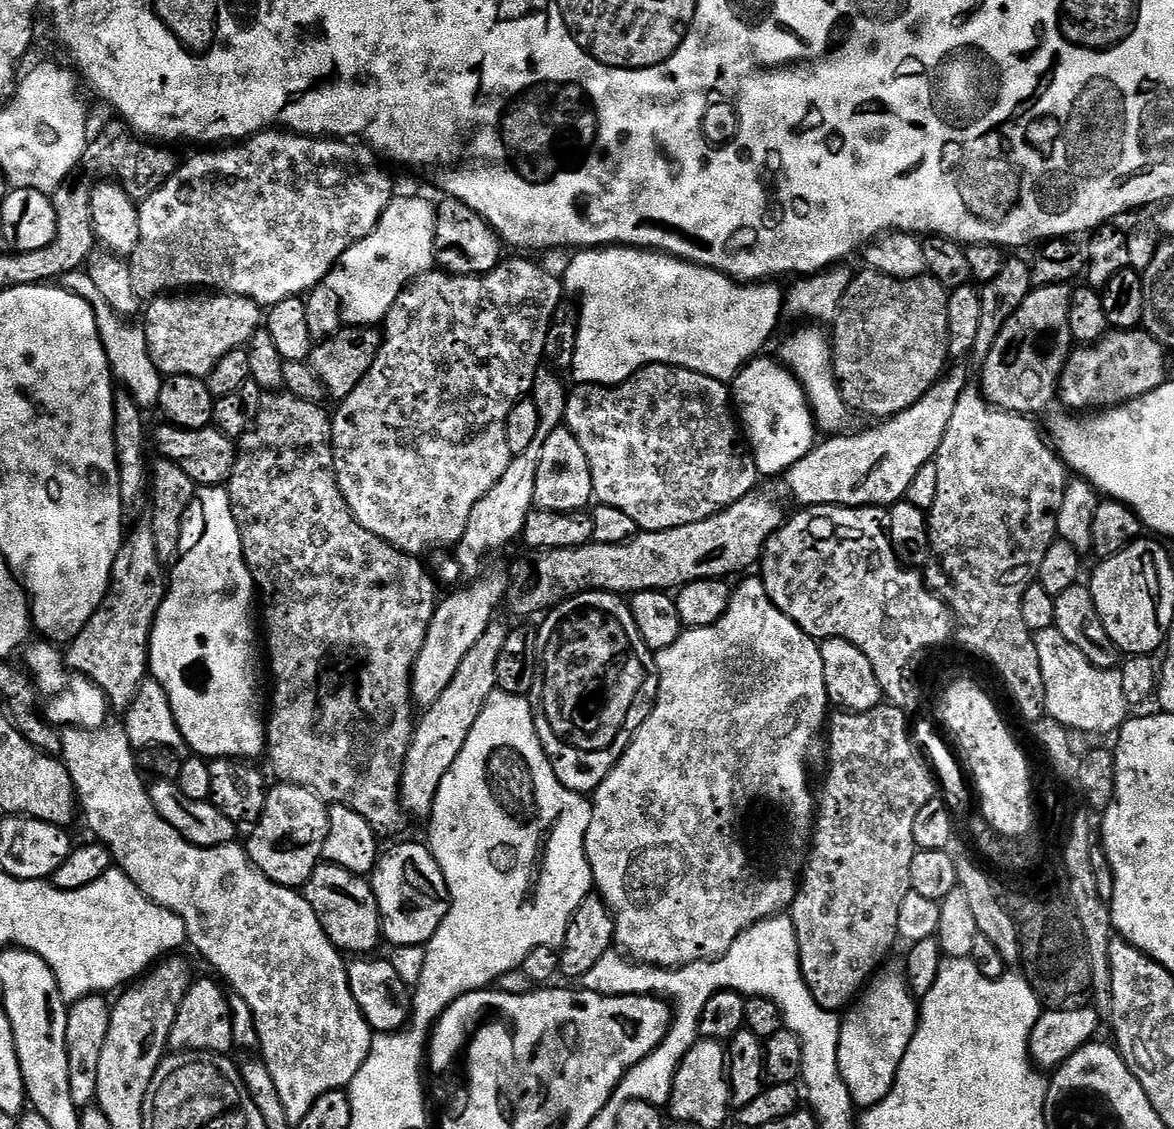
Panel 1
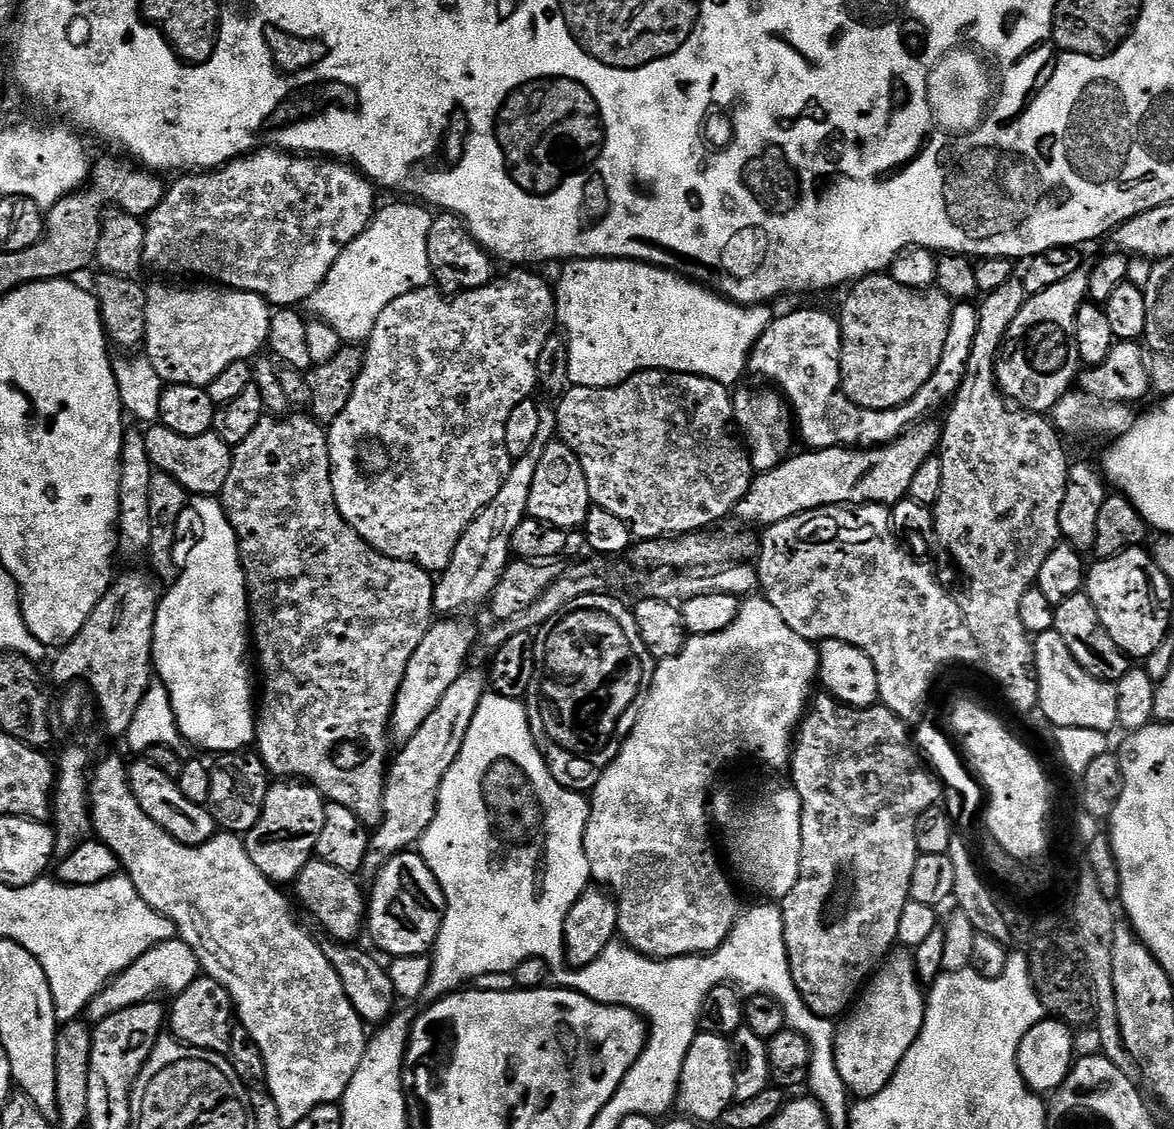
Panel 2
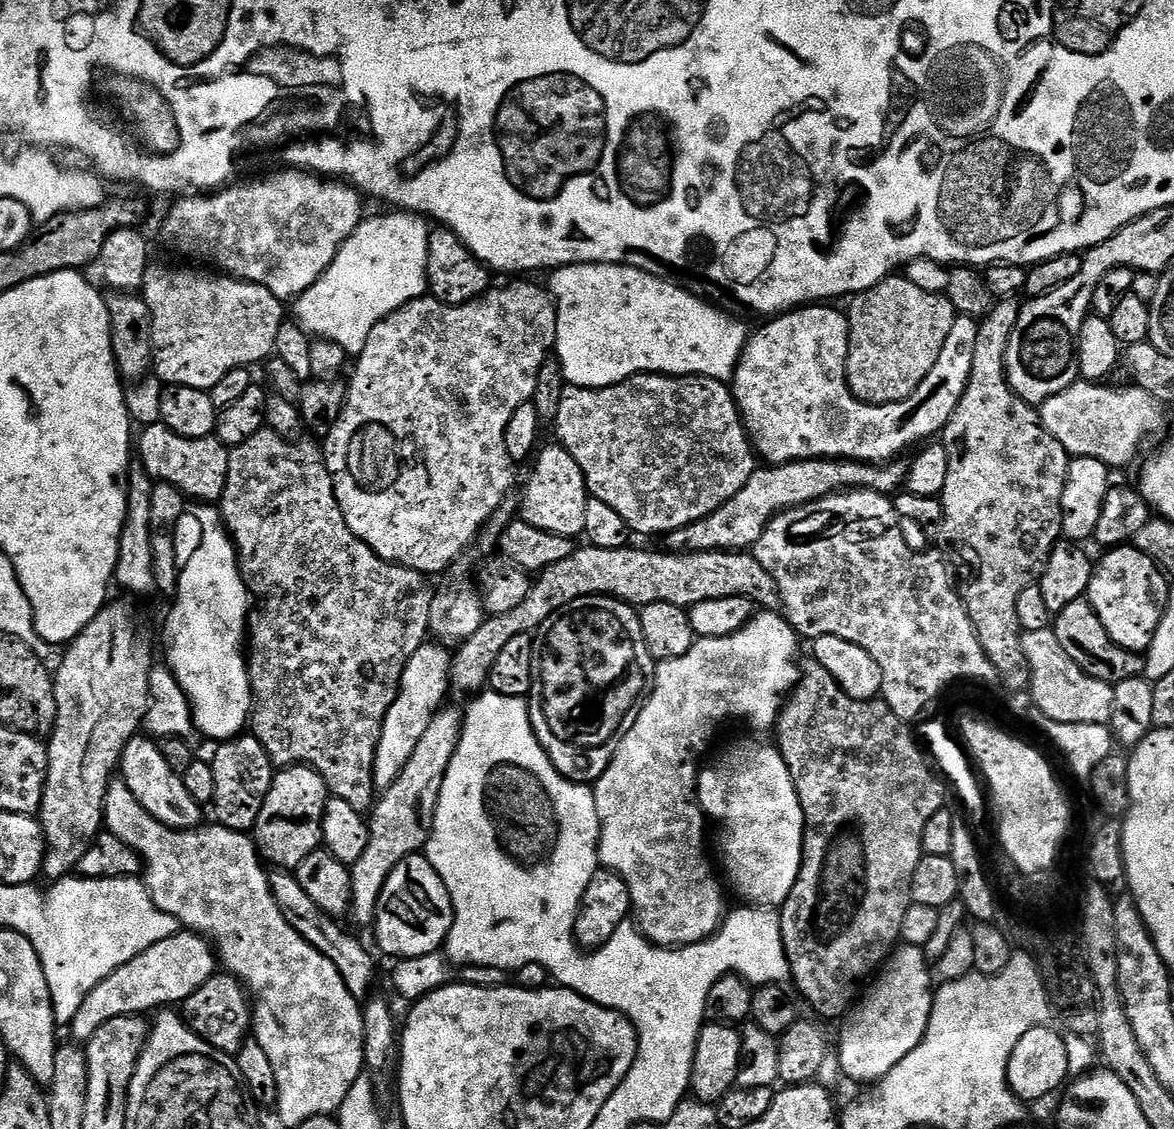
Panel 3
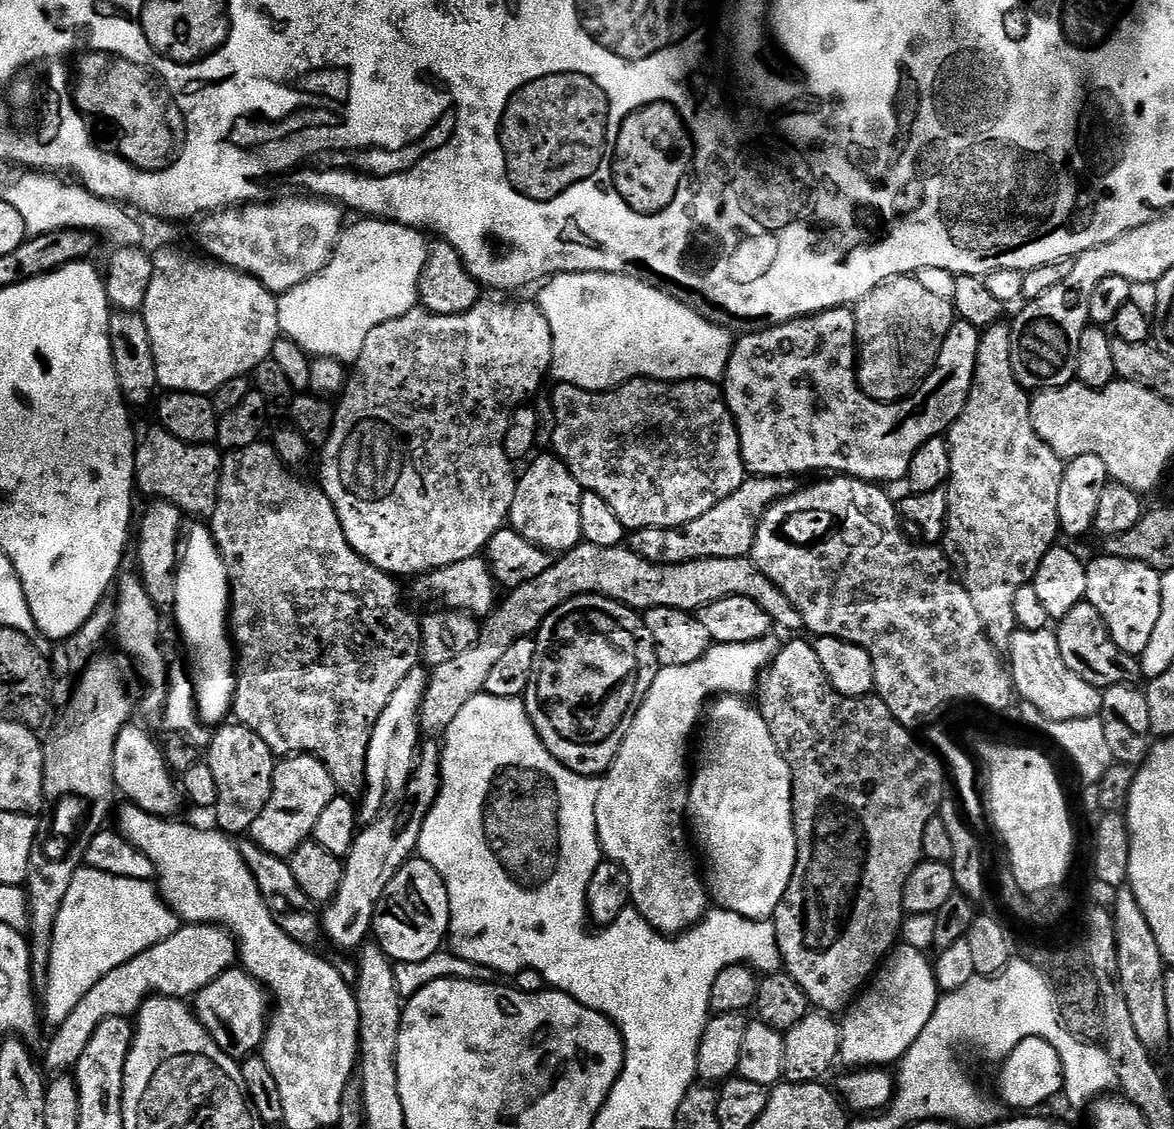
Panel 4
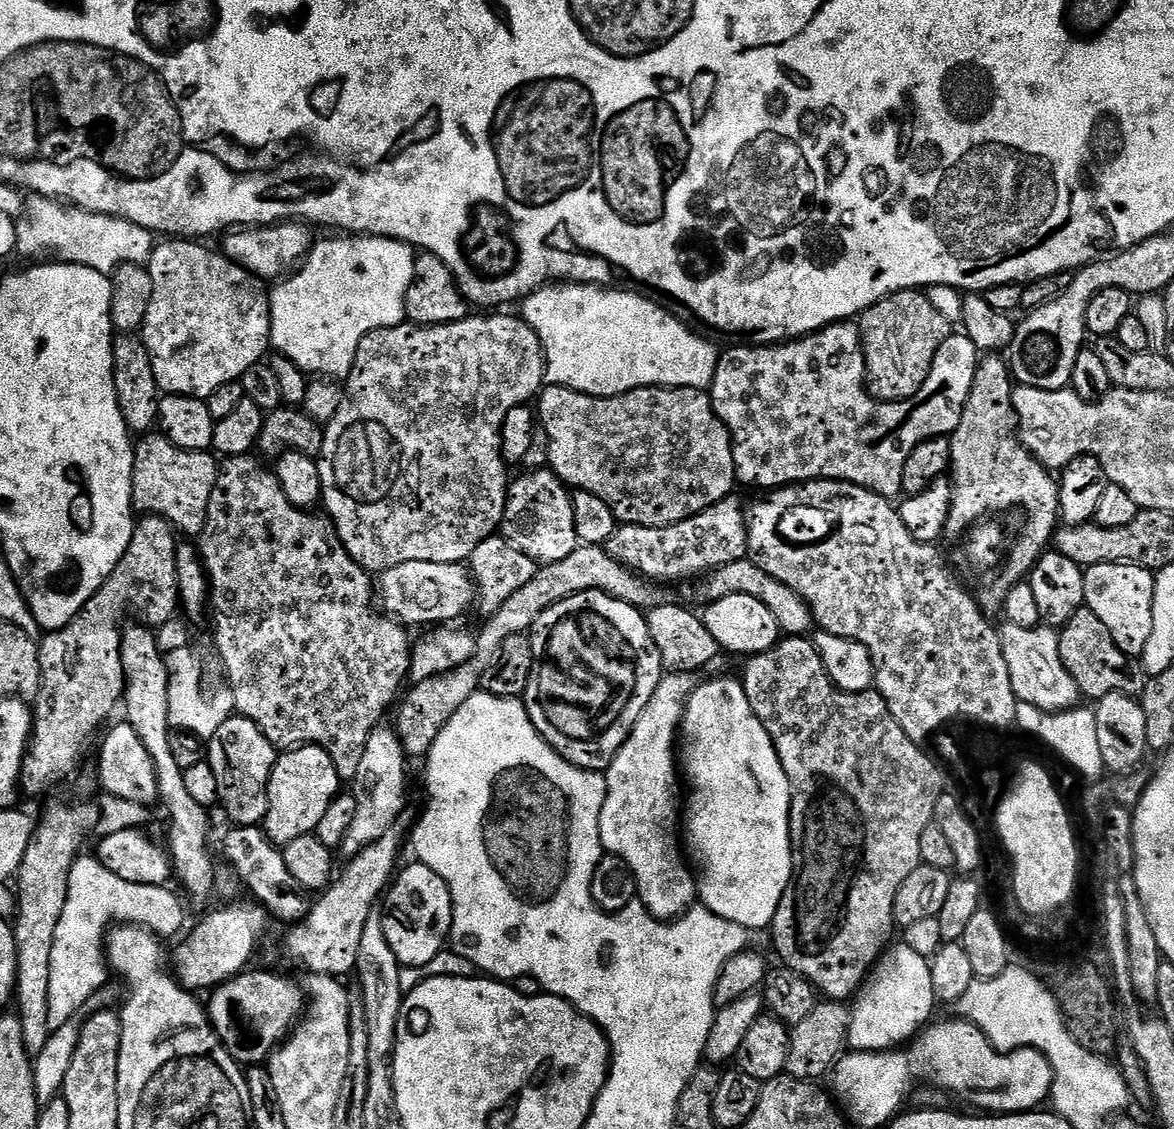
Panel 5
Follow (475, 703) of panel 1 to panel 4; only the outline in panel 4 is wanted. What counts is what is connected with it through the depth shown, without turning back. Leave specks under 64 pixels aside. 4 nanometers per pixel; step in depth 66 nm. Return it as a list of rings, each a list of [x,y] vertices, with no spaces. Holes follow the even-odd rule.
[[[425,743],[419,749],[418,759],[412,769],[412,777],[408,780],[408,786],[402,793],[402,799],[399,801],[400,809],[393,816],[385,815],[383,818],[373,821],[367,825],[368,829],[361,831],[354,843],[352,849],[343,861],[344,873],[342,882],[338,886],[338,894],[332,900],[329,900],[322,912],[322,932],[336,948],[359,949],[361,945],[369,939],[372,932],[372,919],[376,917],[376,907],[386,894],[386,886],[390,886],[390,878],[398,874],[398,870],[407,860],[413,859],[414,853],[420,847],[420,835],[422,826],[430,814],[430,810],[436,804],[436,795],[440,792],[440,754],[441,745]]]

